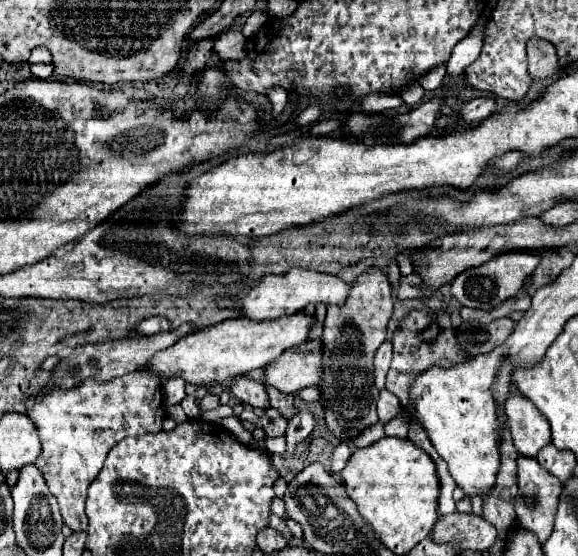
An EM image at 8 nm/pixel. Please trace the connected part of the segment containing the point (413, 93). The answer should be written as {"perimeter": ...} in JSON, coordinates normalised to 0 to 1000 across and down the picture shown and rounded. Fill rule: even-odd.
{"perimeter":[[[716,147],[716,151],[709,151],[706,158],[699,158],[699,165],[696,165],[692,173],[696,173],[696,180],[699,180],[706,191],[720,191],[720,187],[727,187],[727,180],[730,180],[730,173],[734,173],[734,158],[730,158],[723,147]]]}

